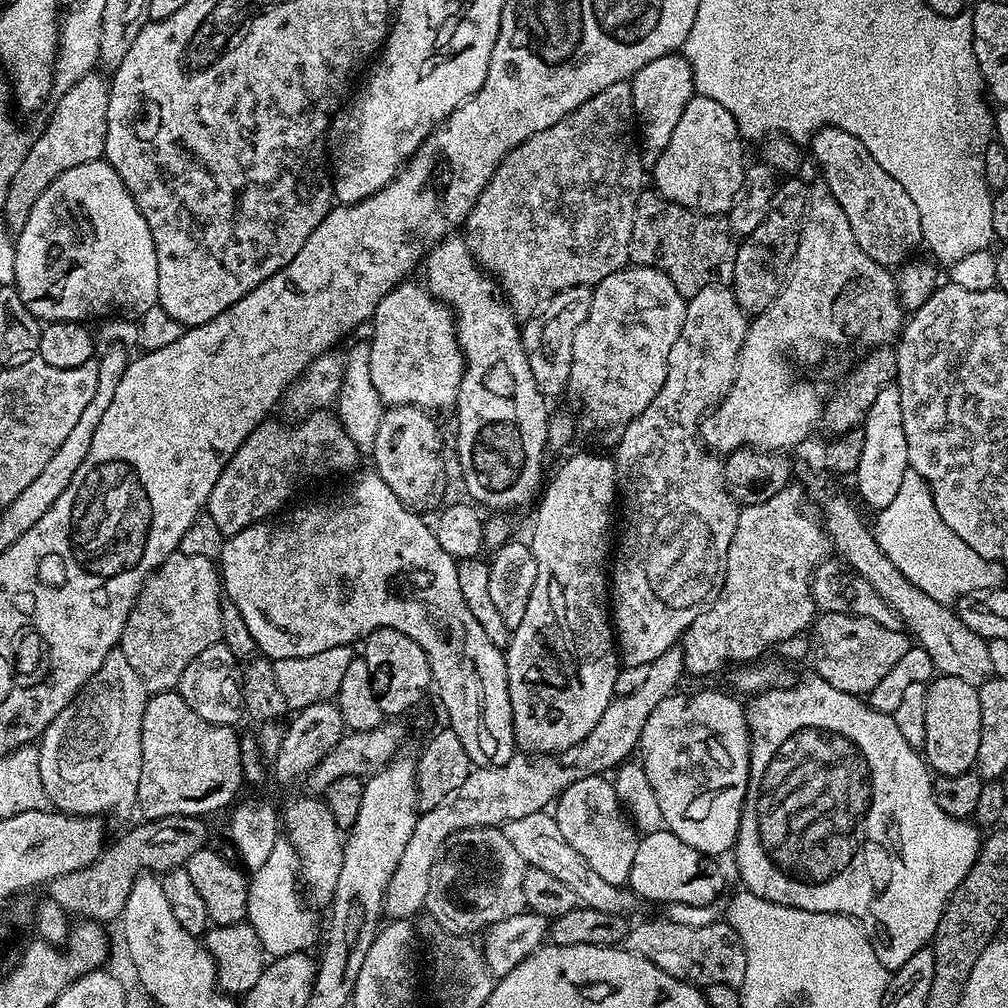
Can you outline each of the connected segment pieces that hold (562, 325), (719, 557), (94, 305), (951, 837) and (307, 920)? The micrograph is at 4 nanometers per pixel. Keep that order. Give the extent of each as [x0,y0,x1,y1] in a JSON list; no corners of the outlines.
[[522,285,592,398],[610,284,750,668],[15,158,158,322],[736,674,982,970],[246,838,316,958]]

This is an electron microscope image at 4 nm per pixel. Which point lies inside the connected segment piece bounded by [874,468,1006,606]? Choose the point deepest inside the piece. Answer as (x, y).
(911, 533)

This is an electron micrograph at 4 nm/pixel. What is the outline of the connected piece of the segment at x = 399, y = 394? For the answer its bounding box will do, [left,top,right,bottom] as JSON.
[370,279,464,410]

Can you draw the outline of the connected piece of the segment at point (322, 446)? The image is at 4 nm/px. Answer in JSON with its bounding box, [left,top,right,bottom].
[206,410,362,538]

